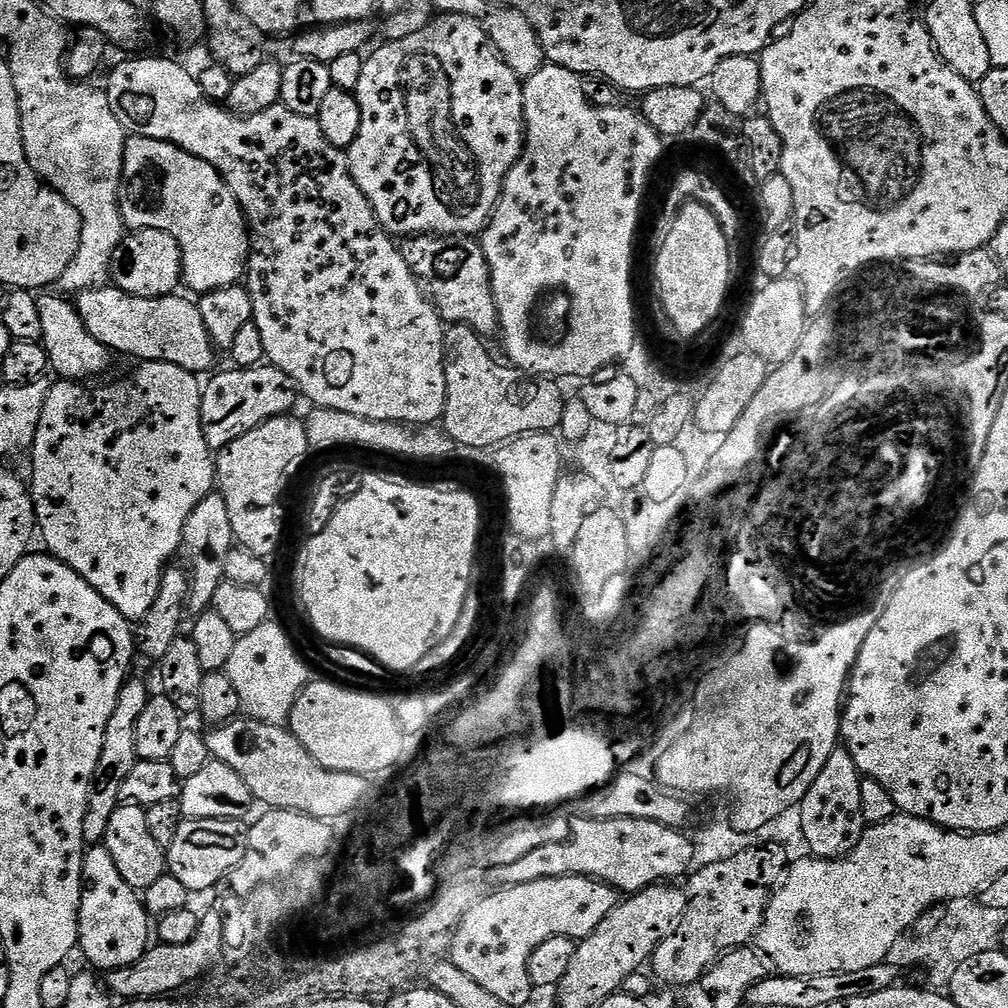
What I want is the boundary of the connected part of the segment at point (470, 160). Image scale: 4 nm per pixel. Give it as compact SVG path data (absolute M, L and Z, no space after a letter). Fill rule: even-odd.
M443 13L437 15L418 34L410 34L410 38L388 40L371 57L365 59L362 66L362 79L354 93L358 106L362 110L362 122L358 130L358 138L348 149L346 155L350 174L354 182L366 194L381 226L393 238L411 238L413 236L467 236L475 237L483 233L492 218L492 211L500 200L500 191L504 185L506 174L520 160L524 153L524 90L521 77L506 66L506 62L492 44L483 26L474 18L465 14Z

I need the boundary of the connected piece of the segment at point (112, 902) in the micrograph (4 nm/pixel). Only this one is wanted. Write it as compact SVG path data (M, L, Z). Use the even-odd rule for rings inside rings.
M92 846L85 851L82 866L84 893L80 895L80 942L79 951L96 970L115 970L133 964L142 958L150 947L148 920L150 913L144 907L141 893L131 888L118 872L110 850Z

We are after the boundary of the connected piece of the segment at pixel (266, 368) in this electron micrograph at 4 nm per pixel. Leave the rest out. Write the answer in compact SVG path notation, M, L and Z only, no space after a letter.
M267 362L254 368L232 366L229 369L229 372L220 372L217 376L209 375L208 384L206 380L200 394L202 434L213 450L226 447L234 442L234 438L242 438L242 434L254 430L254 426L262 426L262 422L270 418L289 415L298 401L296 383L286 370Z

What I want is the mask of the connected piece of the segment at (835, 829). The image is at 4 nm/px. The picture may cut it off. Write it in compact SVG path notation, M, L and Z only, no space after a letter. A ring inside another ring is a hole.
M838 746L826 760L826 766L814 778L810 790L800 799L800 832L808 843L813 857L822 860L840 860L849 856L858 846L866 827L862 818L861 774L848 749Z

